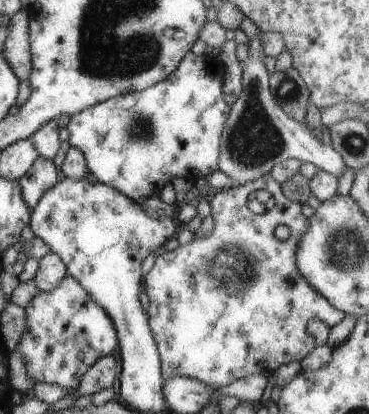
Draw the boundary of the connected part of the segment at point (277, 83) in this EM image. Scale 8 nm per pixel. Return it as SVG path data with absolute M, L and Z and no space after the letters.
M296 68L273 73L270 77L270 89L275 102L285 114L297 122L305 122L310 90Z

